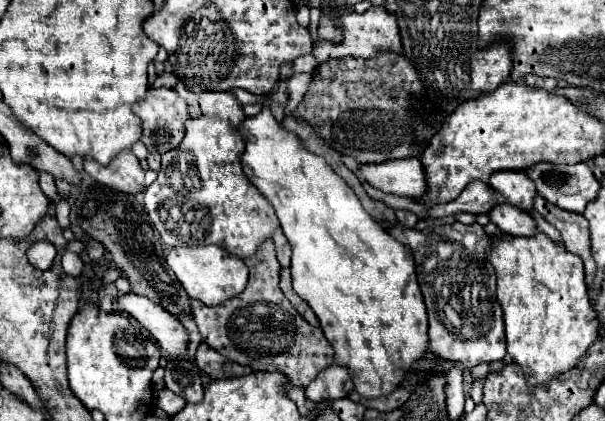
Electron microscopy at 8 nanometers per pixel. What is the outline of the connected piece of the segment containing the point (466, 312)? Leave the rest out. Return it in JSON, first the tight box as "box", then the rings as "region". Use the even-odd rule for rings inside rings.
{"box":[390,223,506,369],"region":[[[456,223],[456,241],[448,237],[428,237],[418,229],[408,229],[402,225],[394,225],[390,233],[404,241],[416,259],[416,273],[418,283],[424,295],[424,303],[428,309],[428,337],[430,337],[430,351],[442,359],[462,363],[466,369],[472,369],[478,363],[492,363],[506,355],[506,337],[504,337],[504,321],[502,309],[496,301],[496,275],[492,265],[488,263],[488,251],[492,249],[492,239],[484,231],[482,225],[460,225]],[[436,247],[444,247],[444,253],[438,253]]]}

